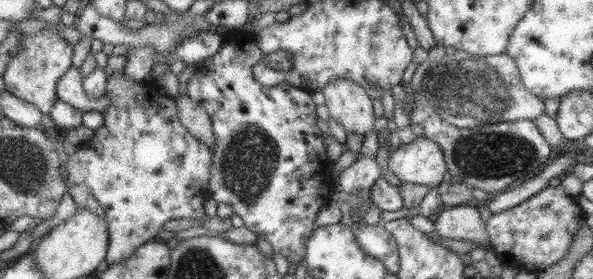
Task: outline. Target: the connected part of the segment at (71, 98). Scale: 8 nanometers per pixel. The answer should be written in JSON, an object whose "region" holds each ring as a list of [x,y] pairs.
{"region":[[[70,66],[60,79],[56,82],[55,92],[57,98],[73,108],[79,109],[84,114],[85,112],[95,111],[104,112],[104,108],[110,104],[110,97],[102,95],[98,98],[88,98],[84,88],[82,88],[80,73],[78,68]]]}

